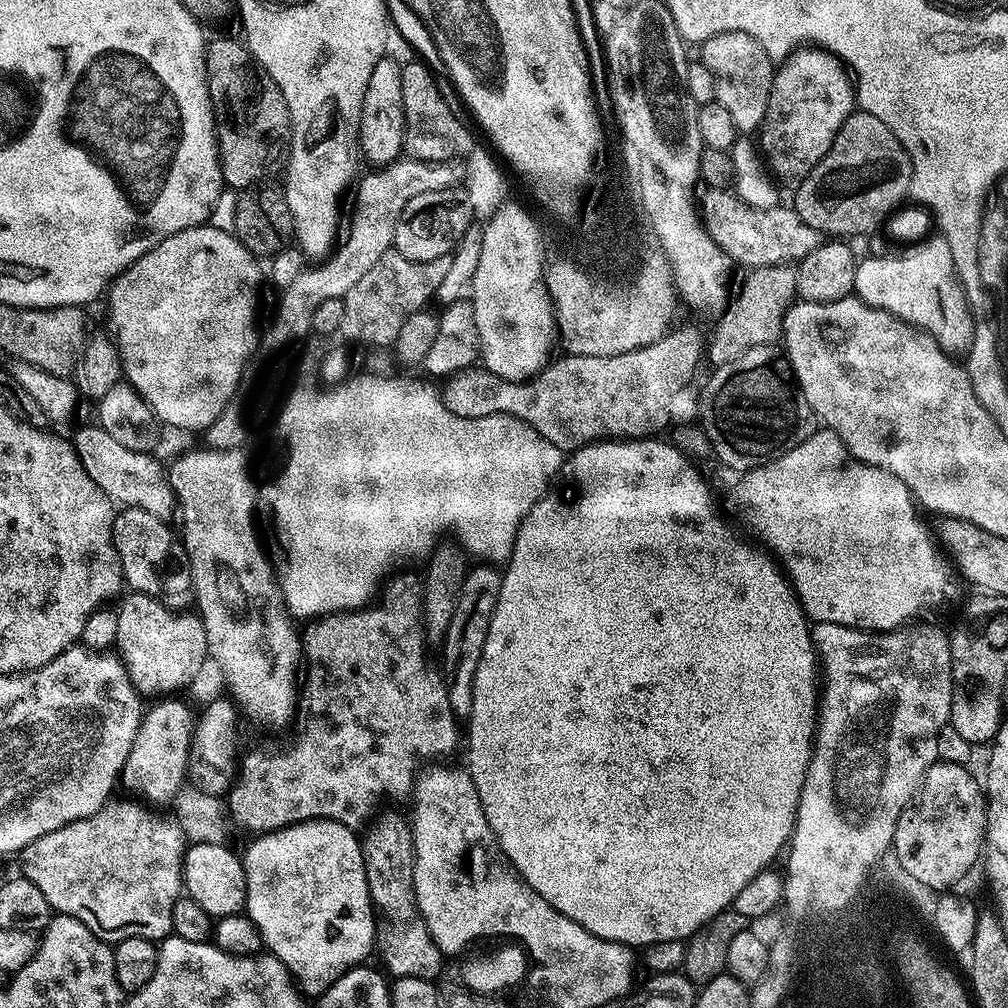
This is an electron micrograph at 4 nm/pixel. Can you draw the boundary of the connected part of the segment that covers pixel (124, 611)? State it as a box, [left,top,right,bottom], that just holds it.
[114,592,209,698]

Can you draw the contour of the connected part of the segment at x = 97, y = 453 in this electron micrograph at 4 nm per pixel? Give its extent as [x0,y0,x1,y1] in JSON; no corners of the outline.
[74,426,166,513]

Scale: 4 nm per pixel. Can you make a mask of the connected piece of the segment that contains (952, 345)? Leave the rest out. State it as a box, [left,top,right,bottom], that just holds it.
[854,234,976,353]

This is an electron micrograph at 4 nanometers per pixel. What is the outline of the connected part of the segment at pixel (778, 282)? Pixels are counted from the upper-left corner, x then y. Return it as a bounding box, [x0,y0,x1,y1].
[706,264,796,365]

